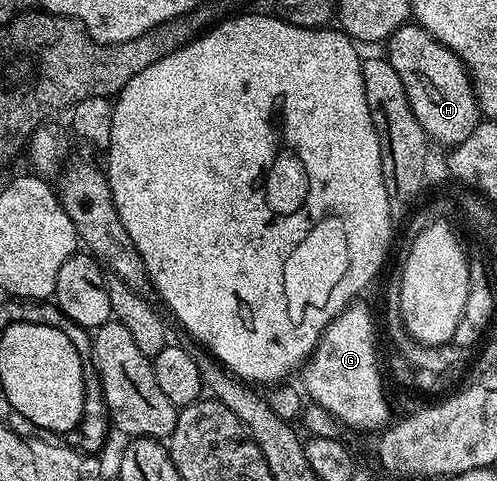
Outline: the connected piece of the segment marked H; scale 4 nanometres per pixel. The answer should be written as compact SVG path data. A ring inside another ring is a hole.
M414 24L399 26L390 35L388 45L388 61L406 90L410 111L422 126L427 139L434 141L435 138L445 148L453 148L463 142L478 126L480 111L458 59Z

